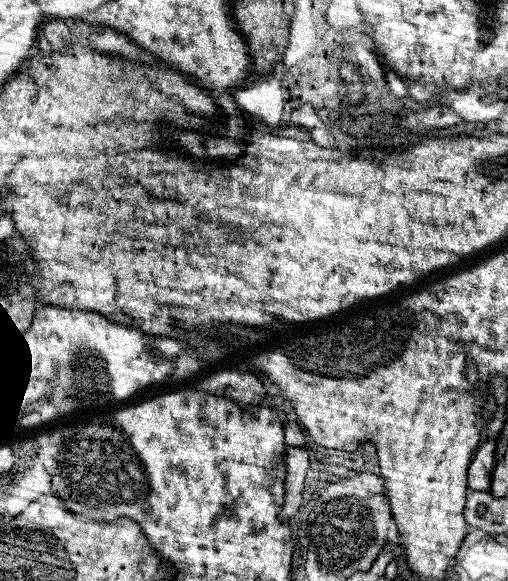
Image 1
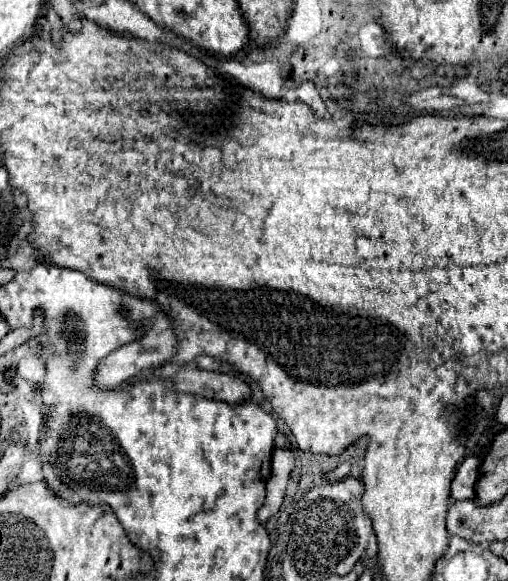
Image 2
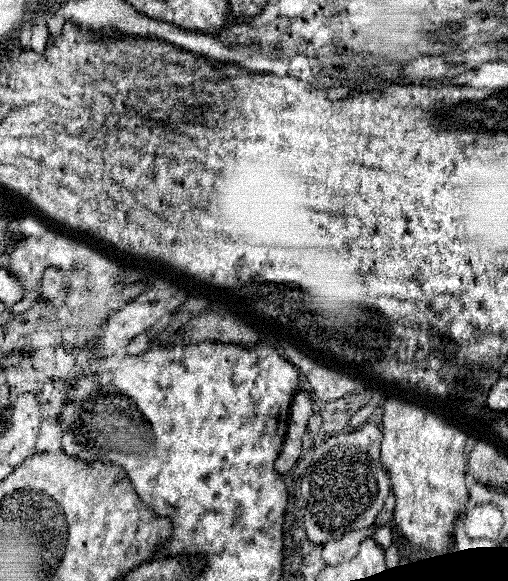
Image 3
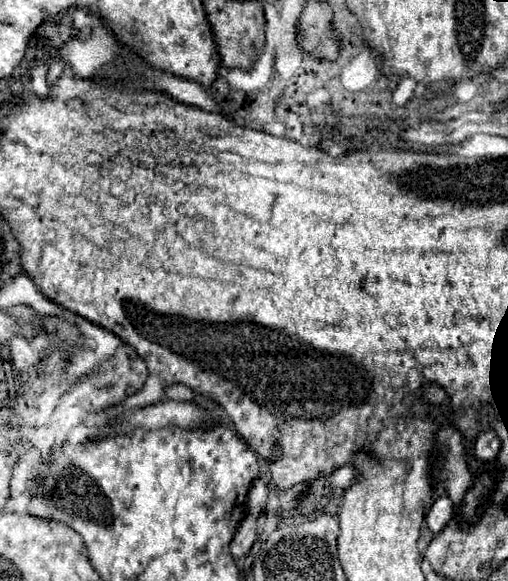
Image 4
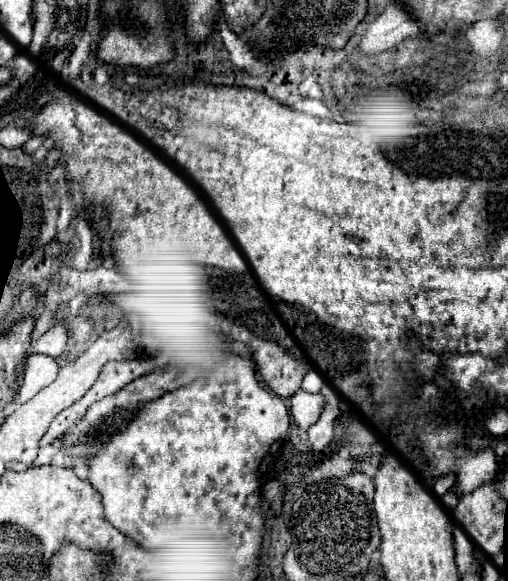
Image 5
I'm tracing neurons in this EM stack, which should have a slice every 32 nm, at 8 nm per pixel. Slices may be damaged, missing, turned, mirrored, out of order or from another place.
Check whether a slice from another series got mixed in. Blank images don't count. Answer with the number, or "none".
none

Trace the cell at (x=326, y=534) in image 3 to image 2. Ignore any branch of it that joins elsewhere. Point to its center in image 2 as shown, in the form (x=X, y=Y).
(x=327, y=533)

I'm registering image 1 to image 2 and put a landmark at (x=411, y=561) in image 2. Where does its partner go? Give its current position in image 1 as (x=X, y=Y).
(x=433, y=554)

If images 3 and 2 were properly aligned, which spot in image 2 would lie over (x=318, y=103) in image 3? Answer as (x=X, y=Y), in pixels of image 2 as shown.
(x=328, y=128)

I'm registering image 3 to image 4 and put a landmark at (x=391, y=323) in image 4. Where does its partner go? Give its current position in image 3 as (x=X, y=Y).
(x=405, y=267)

